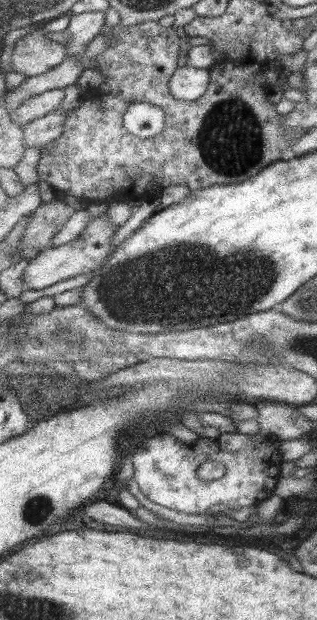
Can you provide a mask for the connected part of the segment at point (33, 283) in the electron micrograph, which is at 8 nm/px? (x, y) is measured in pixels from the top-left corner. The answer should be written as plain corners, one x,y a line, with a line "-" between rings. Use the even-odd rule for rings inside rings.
107,213
100,215
93,221
88,222
84,231
69,243
59,245
57,247
48,246
32,259
22,275
25,290
42,290
50,288
58,284
76,278
80,274
88,274
88,272
99,271
106,263
106,258
110,257
113,252
112,240
118,232
118,227
113,225
107,219

